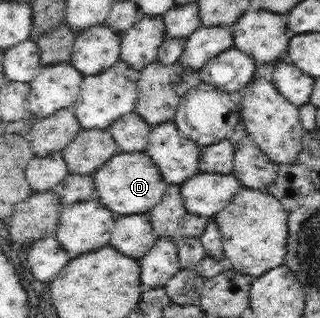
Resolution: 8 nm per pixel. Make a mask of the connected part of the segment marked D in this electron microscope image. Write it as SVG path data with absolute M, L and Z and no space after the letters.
M145 150L131 153L118 152L92 175L99 194L99 202L115 216L148 214L164 200L169 187L160 169Z

